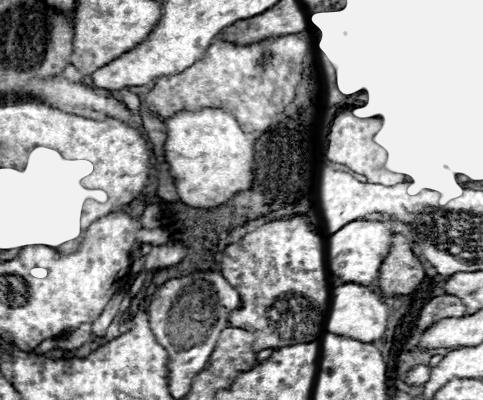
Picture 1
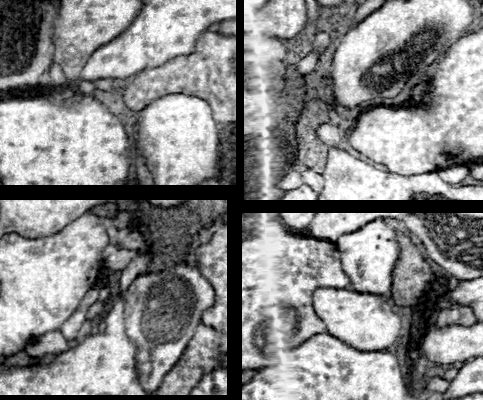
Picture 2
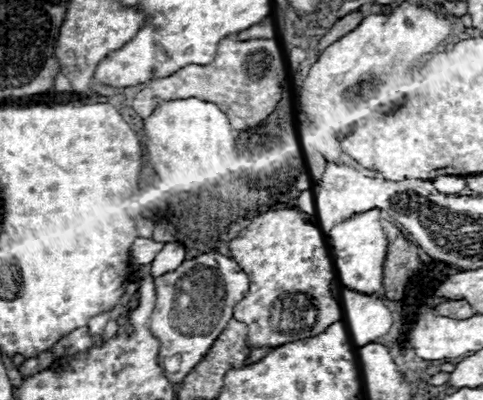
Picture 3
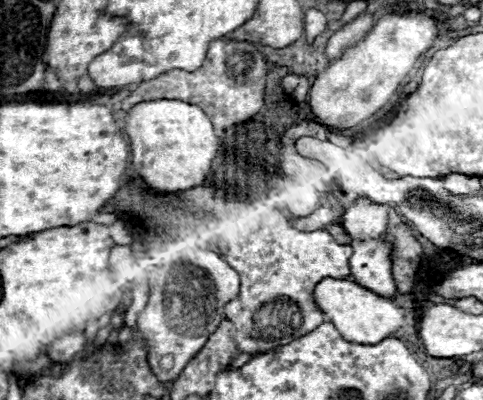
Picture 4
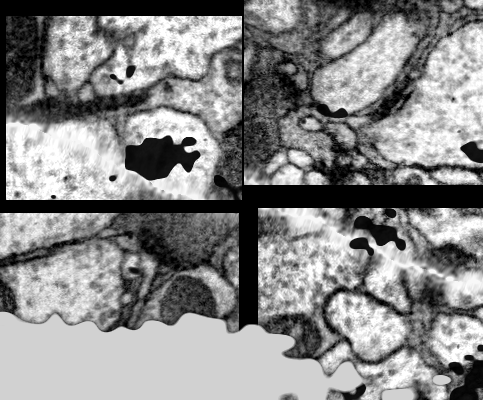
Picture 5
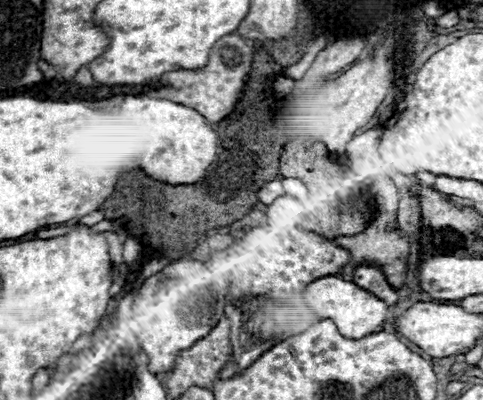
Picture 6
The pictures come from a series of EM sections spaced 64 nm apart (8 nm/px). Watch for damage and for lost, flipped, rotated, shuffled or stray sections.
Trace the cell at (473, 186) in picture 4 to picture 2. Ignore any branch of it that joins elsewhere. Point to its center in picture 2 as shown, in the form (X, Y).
(456, 174)

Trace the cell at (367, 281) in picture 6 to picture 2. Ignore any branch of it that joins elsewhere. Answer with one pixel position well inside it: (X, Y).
(368, 257)

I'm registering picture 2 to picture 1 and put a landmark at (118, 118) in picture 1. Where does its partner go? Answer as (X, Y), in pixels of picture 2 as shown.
(102, 114)

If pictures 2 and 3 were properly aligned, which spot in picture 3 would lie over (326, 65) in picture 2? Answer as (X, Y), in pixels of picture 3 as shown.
(303, 79)

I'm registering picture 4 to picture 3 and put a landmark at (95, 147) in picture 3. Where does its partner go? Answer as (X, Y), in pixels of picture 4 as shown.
(86, 149)

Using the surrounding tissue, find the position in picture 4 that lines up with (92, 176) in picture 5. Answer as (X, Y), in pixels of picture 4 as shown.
(73, 157)

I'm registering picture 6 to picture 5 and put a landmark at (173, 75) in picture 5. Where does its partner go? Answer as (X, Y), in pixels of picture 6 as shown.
(173, 69)

